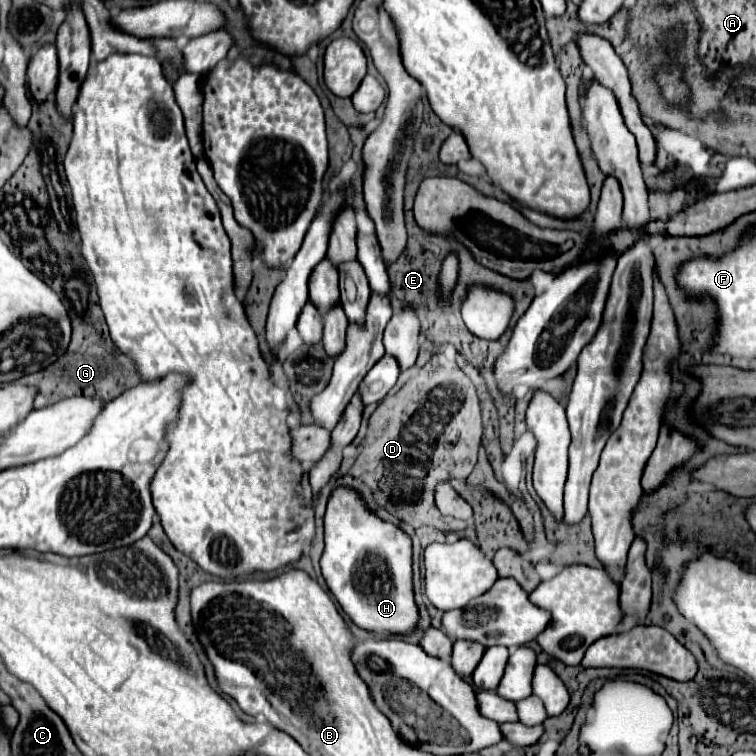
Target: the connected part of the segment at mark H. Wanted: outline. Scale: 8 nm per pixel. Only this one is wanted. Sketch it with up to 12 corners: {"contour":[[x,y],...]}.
{"contour":[[336,488],[322,576],[376,634],[418,622],[412,542]]}

